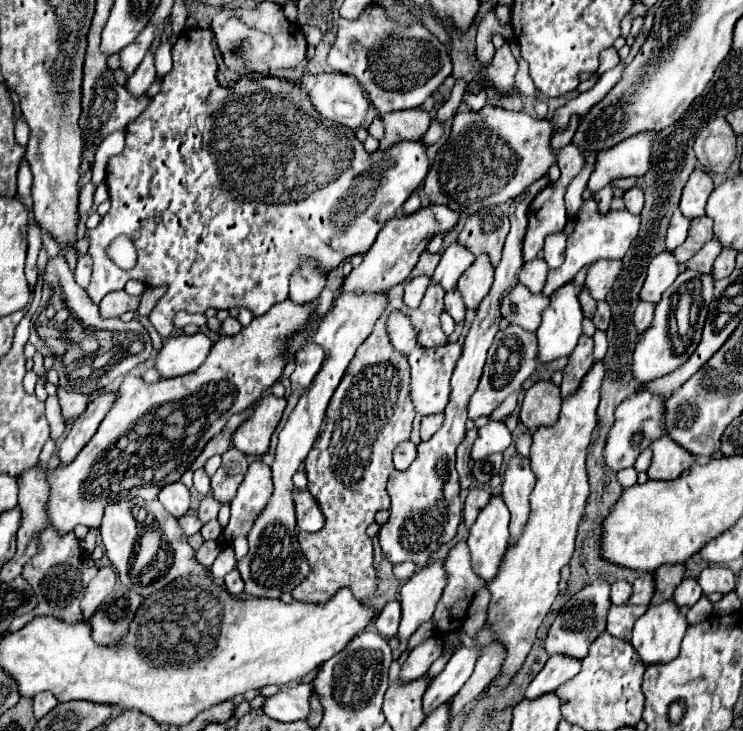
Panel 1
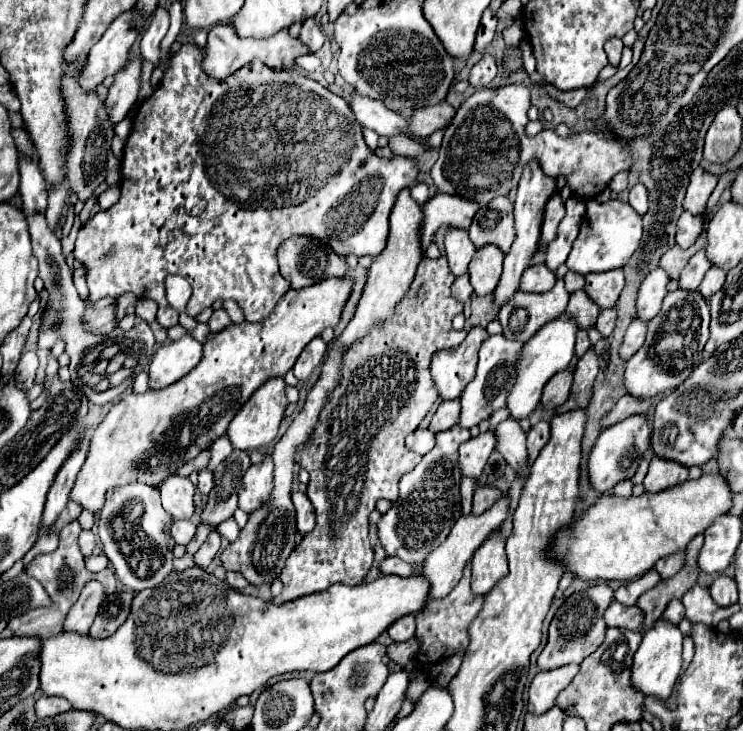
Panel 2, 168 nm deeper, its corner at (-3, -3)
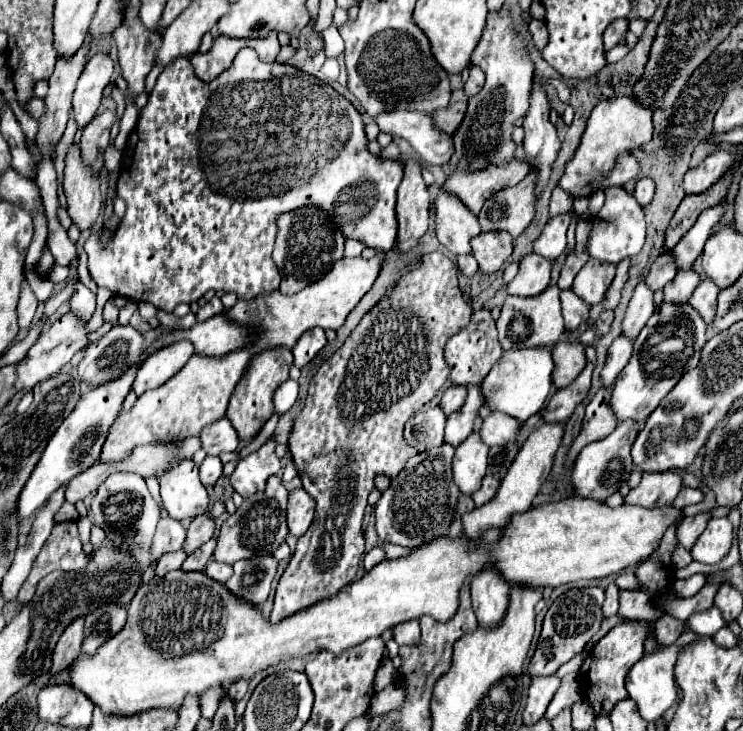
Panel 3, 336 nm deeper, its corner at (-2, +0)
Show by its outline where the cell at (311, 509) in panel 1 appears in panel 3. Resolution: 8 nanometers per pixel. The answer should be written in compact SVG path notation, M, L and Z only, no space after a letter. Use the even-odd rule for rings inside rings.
M296 488L288 498L288 530L292 536L300 538L314 518L314 500L306 490Z

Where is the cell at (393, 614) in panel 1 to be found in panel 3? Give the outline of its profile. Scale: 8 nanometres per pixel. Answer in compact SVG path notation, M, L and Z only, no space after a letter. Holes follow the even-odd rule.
M408 620L408 622L402 622L398 626L392 628L392 634L394 634L394 640L402 646L402 644L418 644L420 640L420 626L418 626L418 620Z

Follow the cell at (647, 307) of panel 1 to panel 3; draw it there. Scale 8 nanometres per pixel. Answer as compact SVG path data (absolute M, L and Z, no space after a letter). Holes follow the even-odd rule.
M622 334L608 348L606 366L602 370L602 384L604 384L604 388L610 388L614 384L614 380L618 378L618 374L628 364L628 360L632 356L632 350L634 350L634 342L628 336L622 336Z

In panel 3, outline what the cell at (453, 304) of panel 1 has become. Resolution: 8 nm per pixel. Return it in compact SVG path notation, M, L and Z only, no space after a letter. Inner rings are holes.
M472 254L458 256L458 268L460 268L460 272L462 272L466 278L472 278L472 276L478 272L478 262L474 260Z

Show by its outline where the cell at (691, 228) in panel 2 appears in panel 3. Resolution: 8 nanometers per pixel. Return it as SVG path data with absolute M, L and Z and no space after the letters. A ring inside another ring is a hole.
M724 202L704 210L694 222L694 226L680 240L680 244L674 246L674 260L678 268L692 268L694 260L702 254L702 248L712 234L712 226L722 218L722 212L724 212Z

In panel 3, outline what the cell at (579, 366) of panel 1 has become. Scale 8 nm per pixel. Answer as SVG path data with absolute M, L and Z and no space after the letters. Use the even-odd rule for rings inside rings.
M588 362L586 368L580 372L580 376L562 390L556 390L556 394L550 398L548 406L542 410L544 422L566 422L568 416L576 410L576 406L586 398L590 390L590 378L592 378L594 364Z

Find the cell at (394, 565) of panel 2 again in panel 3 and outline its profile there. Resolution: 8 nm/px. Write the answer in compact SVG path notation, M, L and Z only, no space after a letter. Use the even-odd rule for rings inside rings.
M380 546L372 548L372 550L364 556L364 568L366 568L366 570L372 570L376 564L380 564L382 558L386 558L386 552L384 552Z

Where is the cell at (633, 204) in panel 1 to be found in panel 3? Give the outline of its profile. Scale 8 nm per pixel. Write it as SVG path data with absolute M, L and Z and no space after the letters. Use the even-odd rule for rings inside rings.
M640 178L636 182L636 188L634 188L634 198L638 200L640 206L648 206L654 198L654 180L650 178Z

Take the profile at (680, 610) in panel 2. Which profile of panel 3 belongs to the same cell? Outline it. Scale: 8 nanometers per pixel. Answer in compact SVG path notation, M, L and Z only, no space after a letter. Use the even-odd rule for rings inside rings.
M664 614L654 622L654 634L658 644L674 644L682 634L682 622L670 614Z

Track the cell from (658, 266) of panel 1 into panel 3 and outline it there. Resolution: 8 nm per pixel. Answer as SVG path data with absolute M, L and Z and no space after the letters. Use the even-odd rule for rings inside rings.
M640 282L630 298L628 308L626 308L622 332L628 338L636 338L640 334L640 330L646 326L646 322L650 320L650 316L654 314L654 310L656 310L654 292L650 290L650 286L646 282Z

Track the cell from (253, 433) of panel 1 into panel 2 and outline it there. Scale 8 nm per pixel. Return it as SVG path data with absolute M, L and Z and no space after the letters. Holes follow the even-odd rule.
M283 377L269 379L267 383L263 383L251 395L251 399L241 407L241 411L233 417L233 421L227 427L227 437L231 439L233 447L241 449L241 451L253 451L253 449L269 445L273 441L273 437L277 435L277 429L279 429L279 423L283 419L285 407L287 407L287 397L285 397Z

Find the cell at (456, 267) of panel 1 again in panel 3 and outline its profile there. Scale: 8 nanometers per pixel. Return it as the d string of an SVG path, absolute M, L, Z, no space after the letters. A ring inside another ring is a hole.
M446 192L436 196L436 236L456 256L470 252L470 240L480 234L478 218L456 198Z

